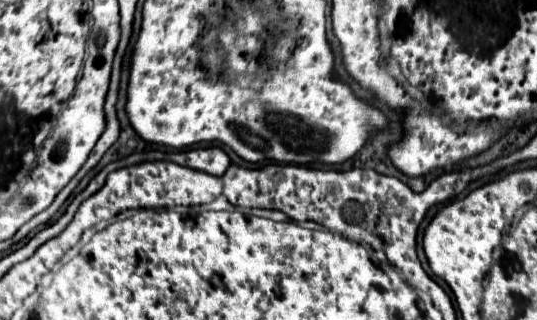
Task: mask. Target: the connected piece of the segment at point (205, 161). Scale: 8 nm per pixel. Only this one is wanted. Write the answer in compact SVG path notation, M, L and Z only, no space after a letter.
M197 147L189 151L173 151L173 163L181 163L183 167L199 167L199 171L209 171L211 175L223 175L231 161L221 147Z

